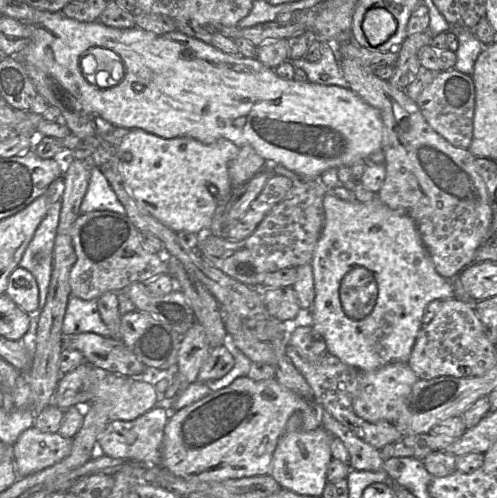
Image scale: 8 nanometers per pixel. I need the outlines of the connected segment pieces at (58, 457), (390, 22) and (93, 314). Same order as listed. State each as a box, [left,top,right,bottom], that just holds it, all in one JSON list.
[[12,426,73,477],[362,7,397,46],[62,294,110,337]]

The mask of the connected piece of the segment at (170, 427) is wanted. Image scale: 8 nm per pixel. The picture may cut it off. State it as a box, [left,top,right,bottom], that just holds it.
[161,376,324,481]

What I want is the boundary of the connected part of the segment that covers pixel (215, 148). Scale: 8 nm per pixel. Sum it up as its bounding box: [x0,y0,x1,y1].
[116,128,239,235]

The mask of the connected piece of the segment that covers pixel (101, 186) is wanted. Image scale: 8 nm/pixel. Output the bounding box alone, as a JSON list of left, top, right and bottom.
[80,166,127,215]

